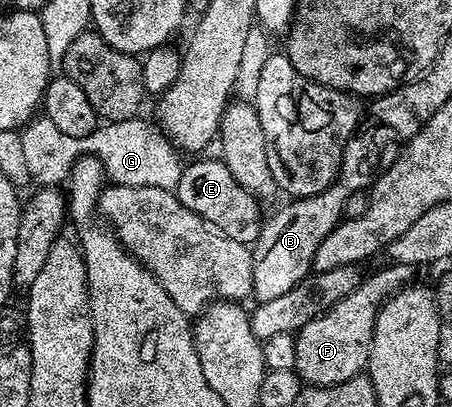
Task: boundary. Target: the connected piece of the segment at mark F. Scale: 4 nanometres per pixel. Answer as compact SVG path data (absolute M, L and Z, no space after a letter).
M391 263L387 267L373 276L365 275L357 288L346 294L346 298L342 298L342 302L330 306L330 310L306 322L306 326L302 326L299 332L295 333L294 371L305 385L313 388L333 388L335 384L359 376L367 369L370 346L374 338L374 322L380 313L380 305L413 279L413 269L409 265Z

